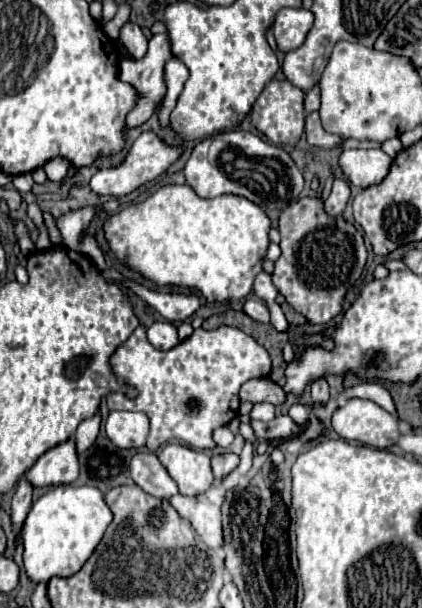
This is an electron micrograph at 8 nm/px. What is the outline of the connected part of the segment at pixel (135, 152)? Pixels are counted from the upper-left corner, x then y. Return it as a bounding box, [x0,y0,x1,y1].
[90,131,182,197]

